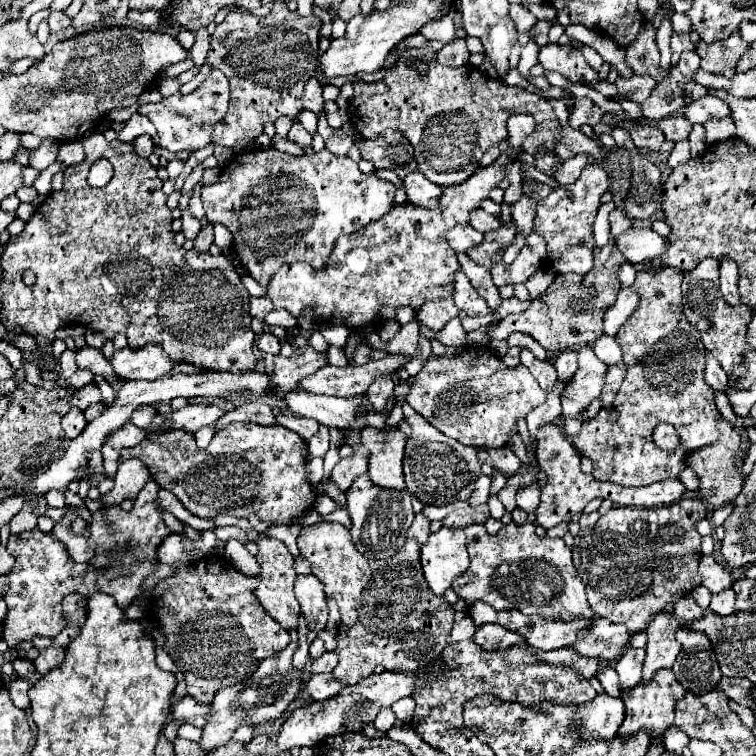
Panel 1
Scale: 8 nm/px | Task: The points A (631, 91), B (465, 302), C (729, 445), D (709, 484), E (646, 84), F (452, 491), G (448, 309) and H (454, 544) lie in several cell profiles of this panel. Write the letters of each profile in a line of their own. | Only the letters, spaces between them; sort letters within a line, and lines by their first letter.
A E
B
C D
F
G
H

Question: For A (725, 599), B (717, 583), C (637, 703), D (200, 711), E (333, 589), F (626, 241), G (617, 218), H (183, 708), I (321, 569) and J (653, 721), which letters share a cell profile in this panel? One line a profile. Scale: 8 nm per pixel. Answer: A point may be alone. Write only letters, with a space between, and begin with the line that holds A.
A
B
C J
D H
E I
F
G

